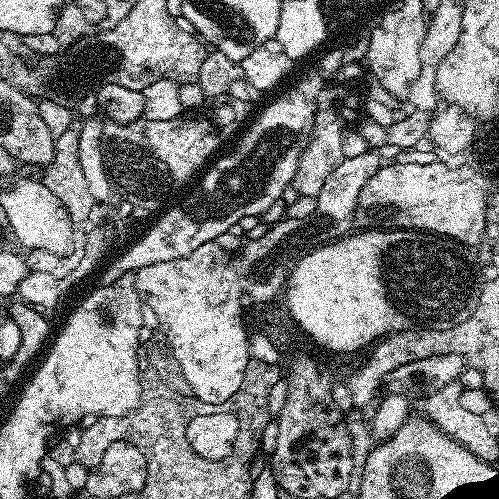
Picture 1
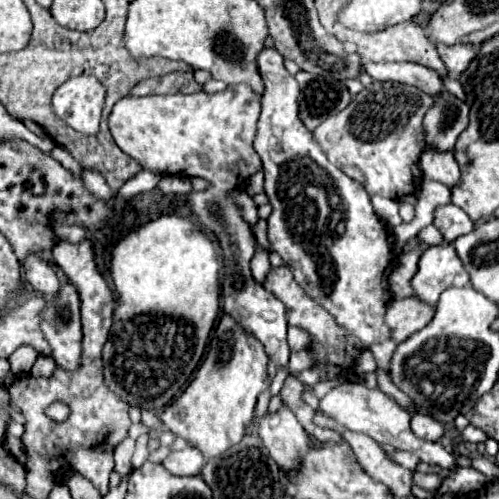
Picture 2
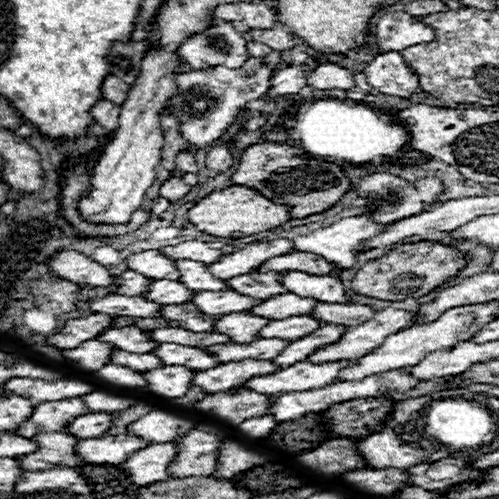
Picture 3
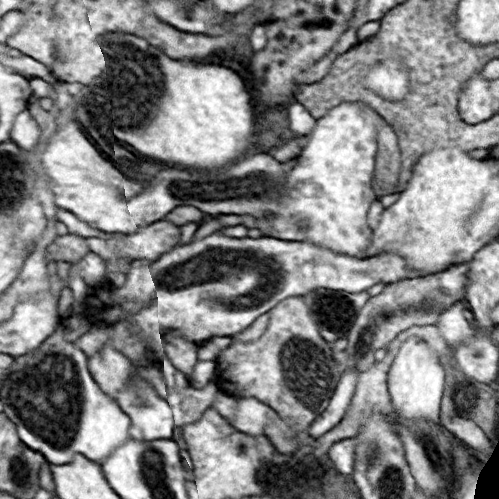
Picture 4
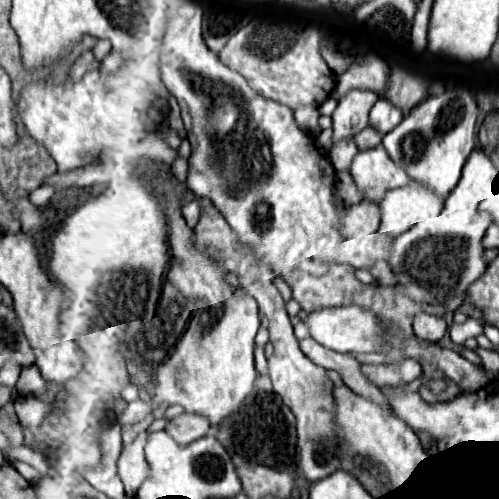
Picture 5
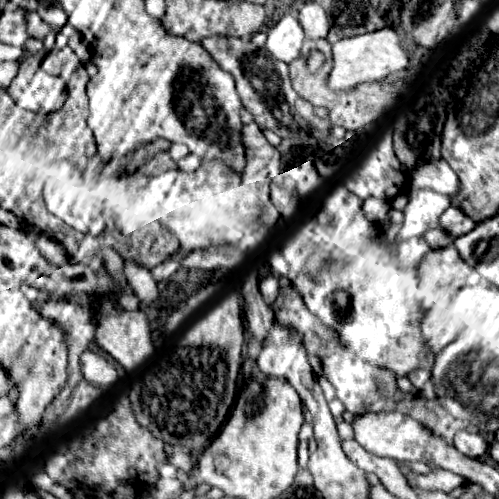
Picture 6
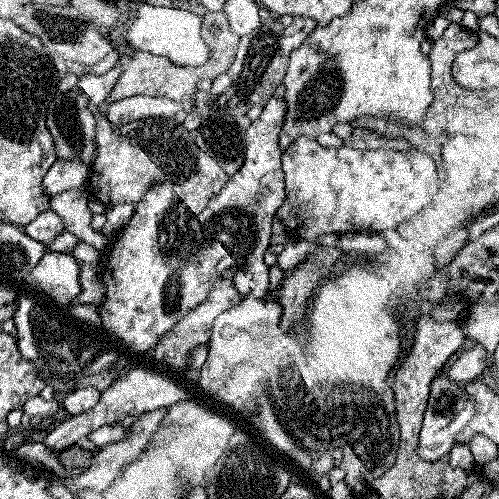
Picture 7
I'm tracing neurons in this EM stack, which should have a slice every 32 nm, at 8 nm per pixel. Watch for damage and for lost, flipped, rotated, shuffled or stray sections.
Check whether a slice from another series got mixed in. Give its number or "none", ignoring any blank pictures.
3

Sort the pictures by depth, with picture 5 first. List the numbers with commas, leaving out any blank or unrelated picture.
5, 6, 7, 2, 1, 4

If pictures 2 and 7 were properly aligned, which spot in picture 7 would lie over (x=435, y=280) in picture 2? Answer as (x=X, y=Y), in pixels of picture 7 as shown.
(x=59, y=288)

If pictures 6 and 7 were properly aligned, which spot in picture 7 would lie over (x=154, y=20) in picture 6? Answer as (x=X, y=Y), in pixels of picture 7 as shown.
(x=363, y=0)

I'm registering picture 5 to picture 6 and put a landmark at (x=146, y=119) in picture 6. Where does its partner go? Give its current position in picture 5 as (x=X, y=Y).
(x=69, y=13)

